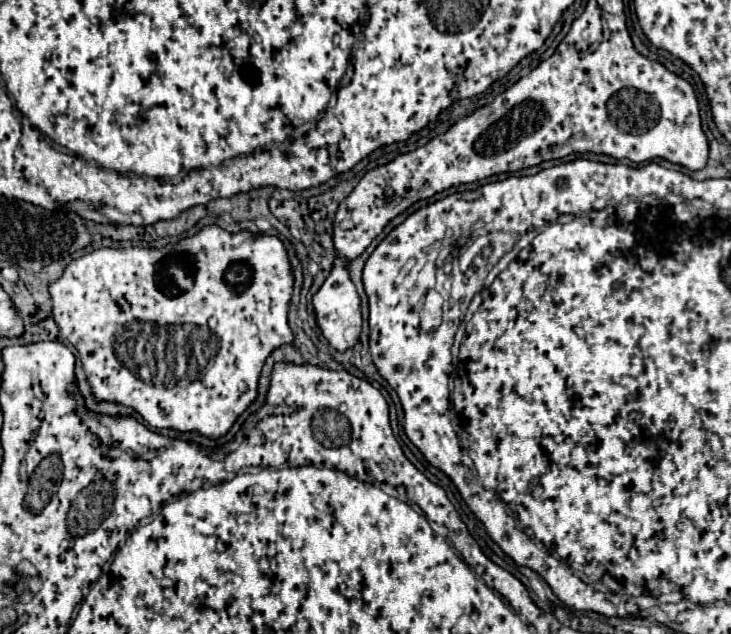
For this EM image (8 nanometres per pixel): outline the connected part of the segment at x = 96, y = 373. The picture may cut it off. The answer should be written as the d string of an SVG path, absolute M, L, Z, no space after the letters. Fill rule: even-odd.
M205 226L197 236L185 238L179 244L169 244L161 249L141 248L141 246L133 246L133 248L101 248L95 250L91 254L85 254L77 260L73 260L63 276L53 282L49 286L51 292L51 300L53 300L53 318L59 326L61 336L73 344L77 348L77 352L81 350L81 362L87 374L87 380L91 384L91 390L95 394L97 400L111 400L111 402L119 402L123 406L131 406L133 410L137 410L145 422L149 422L153 428L175 428L181 432L199 432L203 436L209 438L219 438L223 436L233 422L237 420L237 416L241 412L247 410L247 406L255 400L257 396L257 378L261 372L261 366L265 362L265 358L279 346L293 342L293 332L287 324L287 312L289 312L289 300L291 300L291 292L293 292L293 276L291 276L291 264L287 260L287 250L283 248L283 242L275 236L253 236L251 232L237 232L237 234L229 234L225 230L221 230L219 226ZM175 254L187 254L187 260L193 268L191 278L193 278L193 288L191 290L181 290L175 282L175 278L169 272L169 256Z

